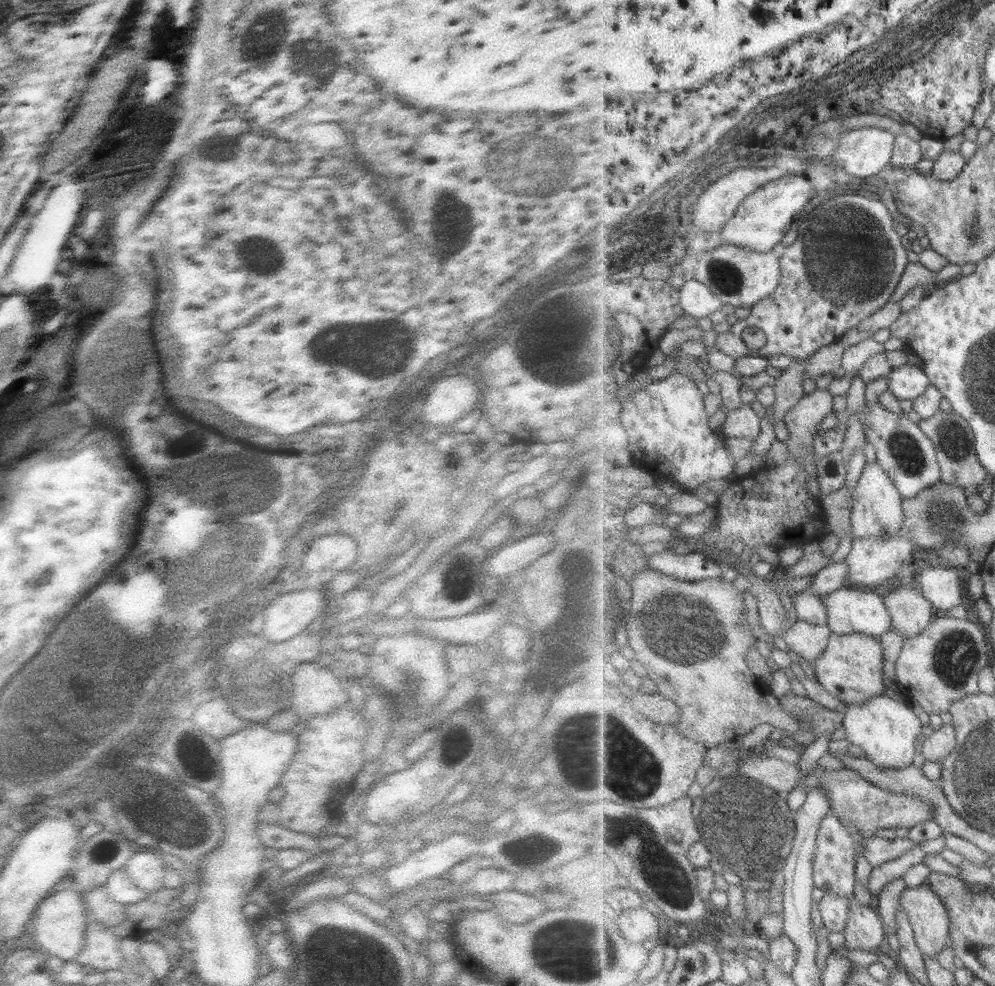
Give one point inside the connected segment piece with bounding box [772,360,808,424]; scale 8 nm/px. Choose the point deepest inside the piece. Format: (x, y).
(789, 392)

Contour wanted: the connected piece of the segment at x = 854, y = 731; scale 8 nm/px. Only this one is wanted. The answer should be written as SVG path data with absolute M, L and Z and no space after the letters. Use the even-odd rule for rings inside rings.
M884 693L866 703L846 705L844 709L847 740L852 745L861 747L866 758L886 769L904 769L915 764L916 757L921 752L924 724L914 712L912 704L908 705Z

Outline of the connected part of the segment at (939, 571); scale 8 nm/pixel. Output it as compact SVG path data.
M944 564L928 566L912 576L918 581L919 590L934 604L939 614L964 604L958 569Z

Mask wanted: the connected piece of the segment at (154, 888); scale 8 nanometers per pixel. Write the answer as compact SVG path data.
M136 852L128 860L128 874L144 894L158 892L164 888L164 860L154 852Z

